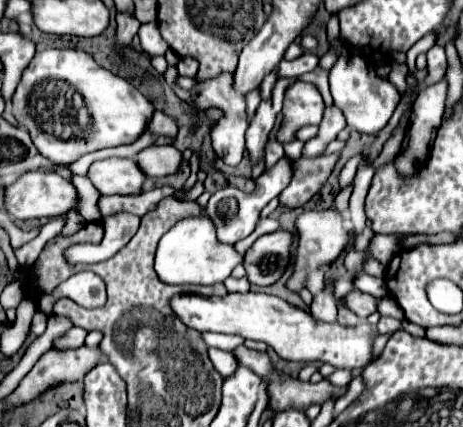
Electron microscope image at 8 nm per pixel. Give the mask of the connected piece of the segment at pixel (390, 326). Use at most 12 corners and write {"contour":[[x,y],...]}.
{"contour":[[381,317],[377,331],[381,335],[401,329],[401,321]]}

